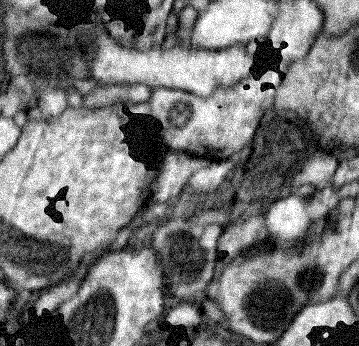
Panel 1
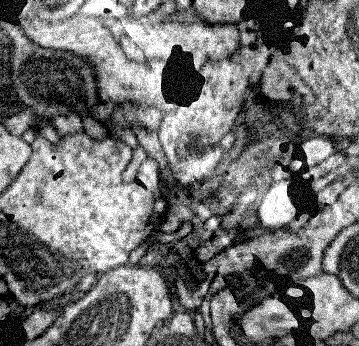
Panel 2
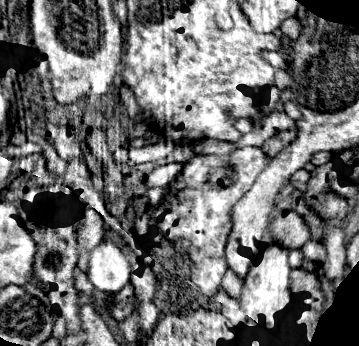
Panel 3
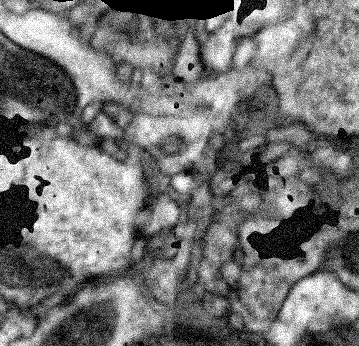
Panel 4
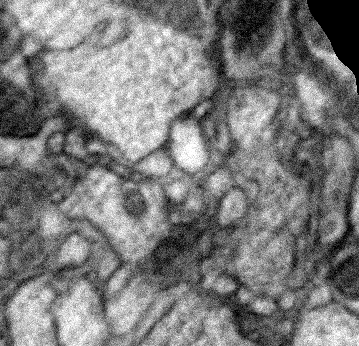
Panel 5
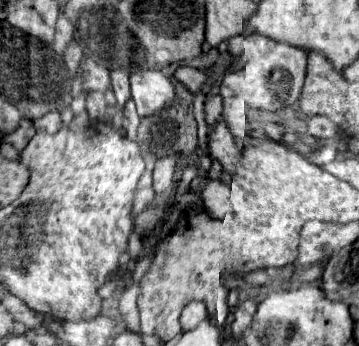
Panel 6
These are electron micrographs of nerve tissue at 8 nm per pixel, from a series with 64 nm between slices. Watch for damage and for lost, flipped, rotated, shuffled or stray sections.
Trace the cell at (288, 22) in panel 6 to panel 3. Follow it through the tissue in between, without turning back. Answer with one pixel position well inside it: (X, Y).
(264, 300)

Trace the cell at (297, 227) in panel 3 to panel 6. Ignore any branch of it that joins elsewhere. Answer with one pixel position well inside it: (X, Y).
(193, 78)

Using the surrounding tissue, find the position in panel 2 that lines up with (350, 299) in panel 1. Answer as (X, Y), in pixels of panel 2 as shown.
(340, 274)

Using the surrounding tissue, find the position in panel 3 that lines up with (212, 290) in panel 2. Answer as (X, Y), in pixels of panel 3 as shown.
(63, 165)

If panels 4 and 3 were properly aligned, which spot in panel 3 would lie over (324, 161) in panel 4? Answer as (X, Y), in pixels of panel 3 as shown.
(135, 311)

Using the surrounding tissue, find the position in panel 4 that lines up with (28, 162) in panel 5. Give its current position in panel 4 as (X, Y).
(96, 74)

